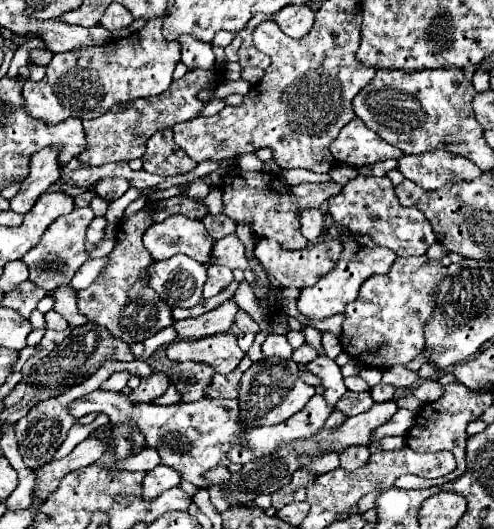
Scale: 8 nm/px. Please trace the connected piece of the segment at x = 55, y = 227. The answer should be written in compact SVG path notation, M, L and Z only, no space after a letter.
M90 206L86 208L74 208L70 214L60 216L54 224L50 224L48 232L40 238L40 244L36 248L28 250L22 258L22 262L30 270L30 280L38 286L44 288L46 292L52 292L52 288L68 286L78 268L90 260L90 254L86 250L86 230L90 228L90 222L94 220L94 212Z

